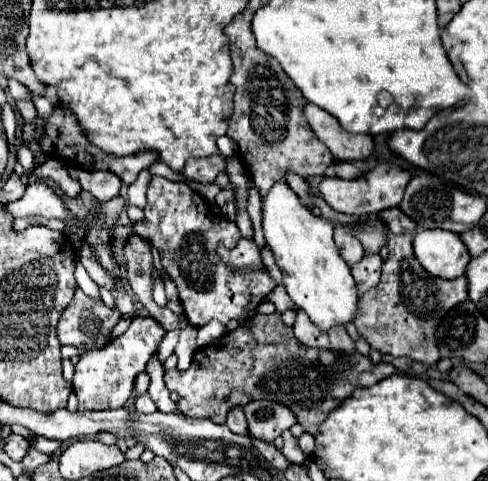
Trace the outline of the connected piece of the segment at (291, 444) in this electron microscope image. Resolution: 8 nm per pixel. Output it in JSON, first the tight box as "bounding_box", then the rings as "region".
{"bounding_box":[281,431,306,463],"region":[[[284,431],[282,438],[284,440],[284,446],[281,452],[287,460],[292,461],[292,463],[294,463],[294,461],[296,461],[296,463],[304,463],[306,457],[304,457],[304,453],[300,447],[298,447],[298,441],[292,437],[292,433],[290,433],[290,431]]]}

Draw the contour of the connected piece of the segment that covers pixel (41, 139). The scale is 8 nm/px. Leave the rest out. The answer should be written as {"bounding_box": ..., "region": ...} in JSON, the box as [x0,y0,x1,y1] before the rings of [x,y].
{"bounding_box":[22,103,158,185],"region":[[[58,103],[52,111],[52,115],[48,119],[42,119],[42,117],[36,117],[32,123],[24,121],[22,123],[22,139],[24,143],[32,143],[32,141],[38,141],[42,145],[42,151],[50,157],[50,159],[58,159],[60,163],[64,163],[66,167],[78,167],[78,169],[86,169],[86,171],[94,171],[94,169],[106,169],[106,171],[112,171],[116,175],[120,175],[120,179],[130,185],[136,181],[138,173],[142,169],[148,169],[150,165],[154,165],[158,161],[158,155],[156,151],[140,151],[140,153],[134,153],[134,155],[128,155],[128,157],[116,157],[116,155],[110,155],[102,149],[98,149],[96,145],[92,145],[86,135],[84,135],[84,129],[80,127],[76,115],[66,109],[62,103]]]}

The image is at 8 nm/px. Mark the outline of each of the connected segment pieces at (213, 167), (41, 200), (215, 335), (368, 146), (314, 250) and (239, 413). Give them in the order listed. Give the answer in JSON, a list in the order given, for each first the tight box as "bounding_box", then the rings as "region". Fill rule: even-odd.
[{"bounding_box":[184,155,224,183],"region":[[[216,155],[216,157],[204,157],[204,159],[190,159],[186,163],[184,175],[188,175],[198,183],[212,183],[220,171],[224,171],[224,159]]]},{"bounding_box":[4,181,68,221],"region":[[[42,181],[30,183],[24,197],[4,205],[4,211],[12,217],[30,217],[30,215],[44,215],[48,219],[62,219],[68,221],[68,211],[60,195],[56,195],[50,187]]]},{"bounding_box":[196,320,225,349],"region":[[[212,320],[204,327],[198,328],[196,338],[197,348],[201,349],[211,345],[212,342],[220,339],[225,334],[225,326],[218,320]]]},{"bounding_box":[304,103,374,161],"region":[[[312,103],[304,107],[304,115],[316,137],[330,149],[330,153],[338,161],[358,161],[372,155],[374,151],[372,135],[352,135],[344,131],[336,117],[332,117],[330,113]]]},{"bounding_box":[262,183,358,331],"region":[[[276,183],[268,197],[262,199],[262,227],[266,243],[276,257],[276,265],[284,275],[282,281],[290,299],[310,321],[322,331],[352,323],[358,315],[358,289],[350,275],[350,267],[334,245],[334,227],[330,221],[312,215],[286,183]]]},{"bounding_box":[226,407,248,435],"region":[[[234,407],[228,411],[228,417],[226,417],[226,427],[232,431],[232,433],[238,433],[238,435],[248,435],[248,423],[246,423],[246,415],[244,415],[244,407]]]}]

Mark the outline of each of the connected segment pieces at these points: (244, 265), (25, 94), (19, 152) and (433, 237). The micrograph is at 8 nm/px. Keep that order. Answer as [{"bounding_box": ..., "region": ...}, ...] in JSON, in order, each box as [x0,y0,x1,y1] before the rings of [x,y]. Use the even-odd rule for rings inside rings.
[{"bounding_box":[216,237,262,269],"region":[[[242,237],[238,241],[238,247],[227,251],[223,245],[219,246],[216,250],[216,254],[221,260],[239,269],[258,269],[262,265],[262,259],[260,259],[260,247],[254,243],[254,239],[246,239]]]},{"bounding_box":[8,79,30,99],"region":[[[8,79],[8,91],[14,99],[30,99],[30,91],[16,79]]]},{"bounding_box":[16,145,34,171],"region":[[[18,145],[16,147],[16,161],[24,167],[24,171],[28,171],[34,163],[34,153],[26,145]]]},{"bounding_box":[414,229,470,279],"region":[[[422,229],[414,237],[416,259],[430,275],[442,279],[454,279],[464,275],[470,263],[470,253],[460,235],[440,229]]]}]

